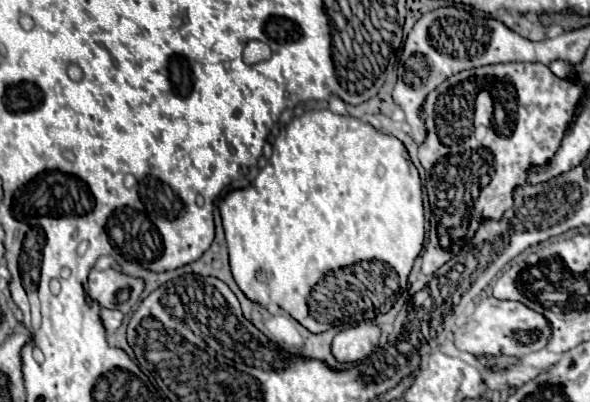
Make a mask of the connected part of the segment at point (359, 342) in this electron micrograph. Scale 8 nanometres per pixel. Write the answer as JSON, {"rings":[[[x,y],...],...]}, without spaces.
{"rings":[[[365,321],[355,327],[343,329],[333,337],[331,353],[339,363],[355,363],[371,355],[381,335],[381,327],[375,321]]]}

